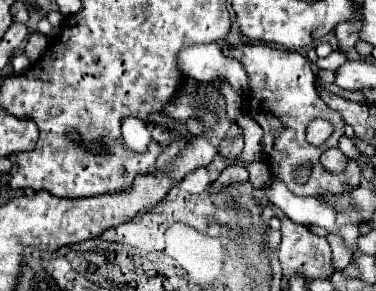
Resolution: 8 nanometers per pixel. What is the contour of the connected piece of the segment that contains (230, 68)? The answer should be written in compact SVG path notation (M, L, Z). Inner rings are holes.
M217 42L181 48L177 54L177 66L183 78L211 82L215 76L225 76L241 96L247 92L247 74L243 66L237 60L223 56Z

